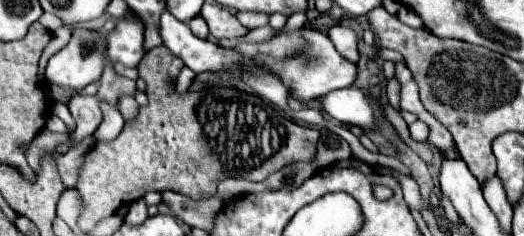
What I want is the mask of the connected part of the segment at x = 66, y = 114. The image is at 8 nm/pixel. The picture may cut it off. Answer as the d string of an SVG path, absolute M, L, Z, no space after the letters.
M56 102L56 104L52 106L52 112L54 112L56 116L60 116L60 118L66 122L66 126L68 126L68 130L70 130L70 134L72 134L72 132L74 132L74 128L76 128L76 122L74 122L74 118L72 118L72 114L70 114L68 106L66 106L66 104Z

